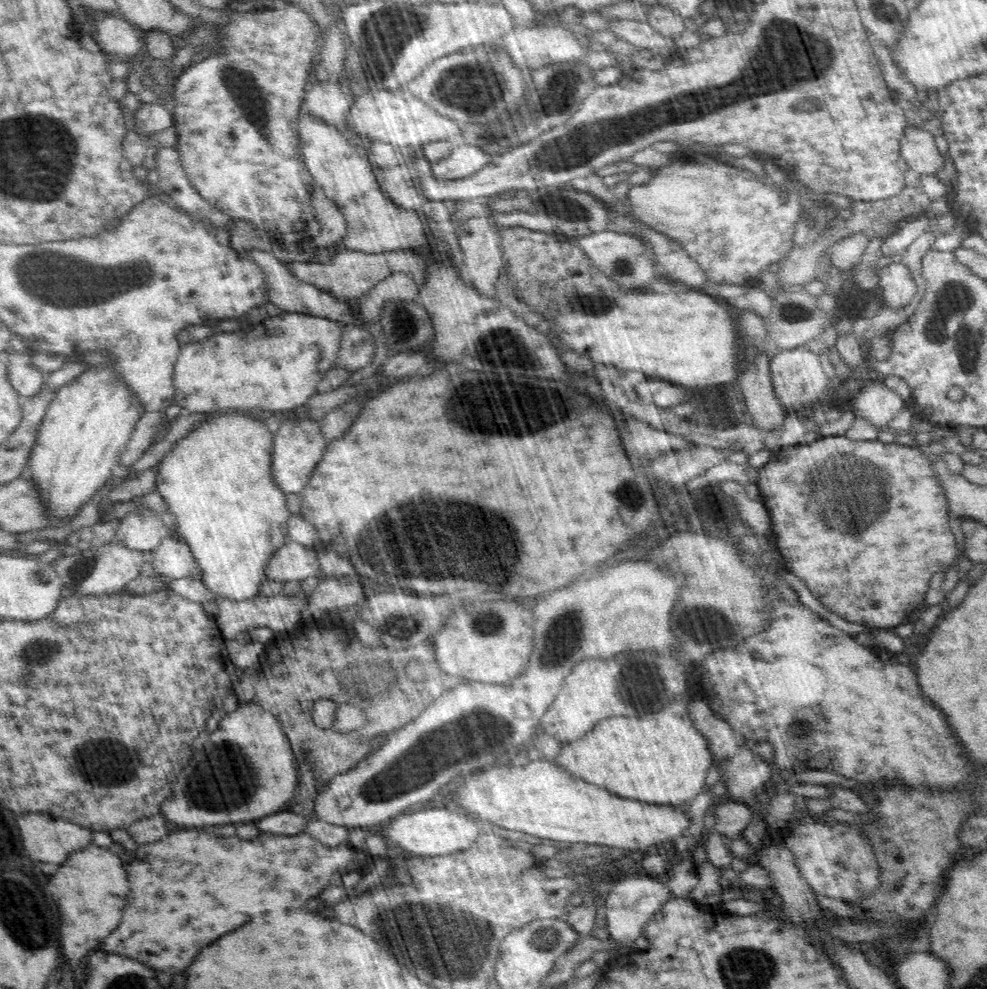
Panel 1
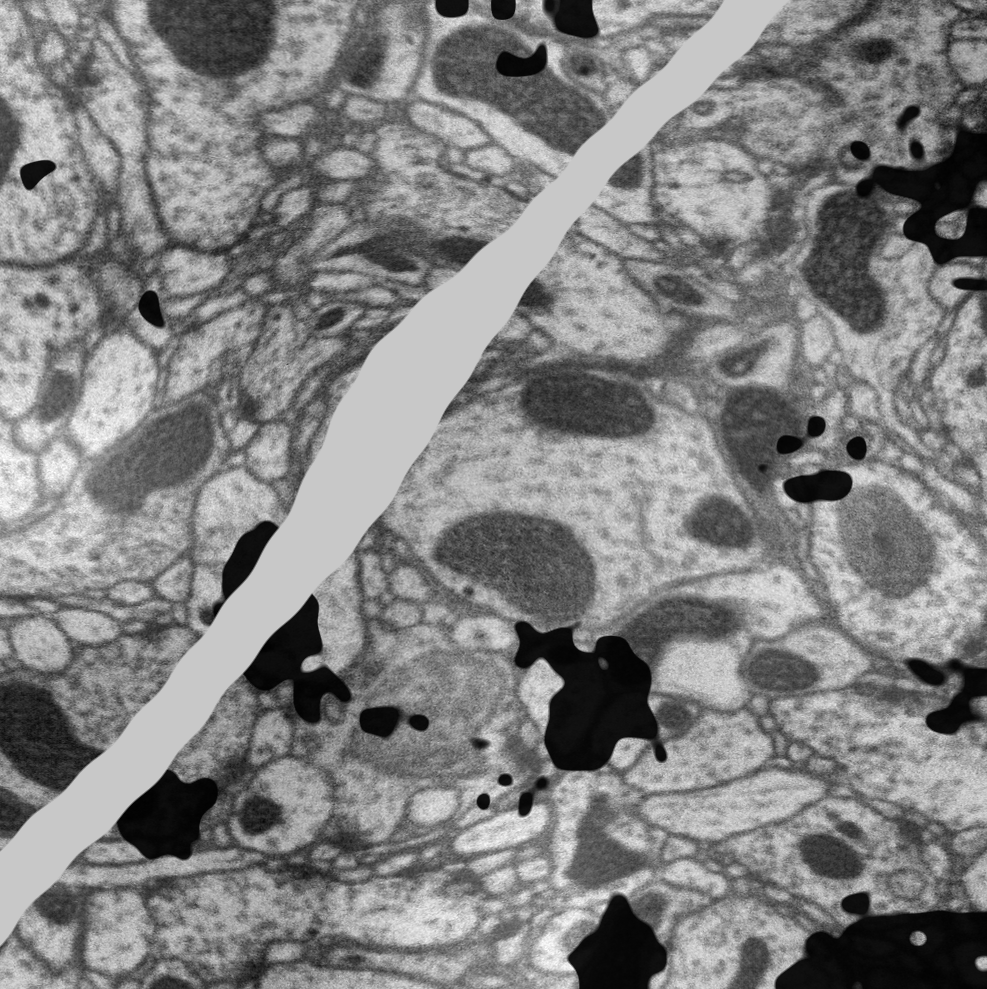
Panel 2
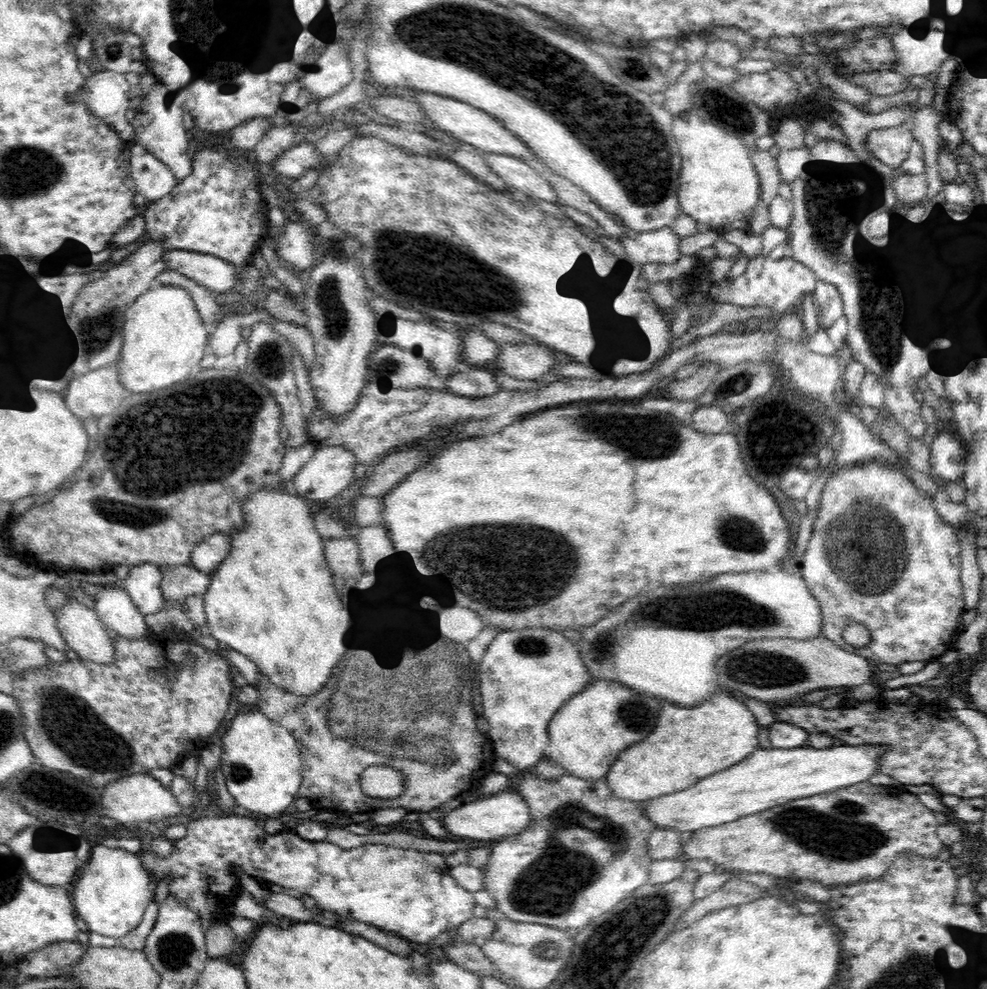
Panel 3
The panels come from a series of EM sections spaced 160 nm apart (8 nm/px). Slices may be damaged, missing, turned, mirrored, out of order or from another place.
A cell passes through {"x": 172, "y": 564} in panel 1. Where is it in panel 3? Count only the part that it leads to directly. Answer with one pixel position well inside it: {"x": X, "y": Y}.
{"x": 213, "y": 553}

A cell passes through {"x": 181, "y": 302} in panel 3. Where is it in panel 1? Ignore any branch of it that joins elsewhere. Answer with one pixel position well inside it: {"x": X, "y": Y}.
{"x": 81, "y": 439}

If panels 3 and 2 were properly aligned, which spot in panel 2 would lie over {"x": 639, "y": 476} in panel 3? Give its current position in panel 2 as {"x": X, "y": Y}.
{"x": 630, "y": 457}

